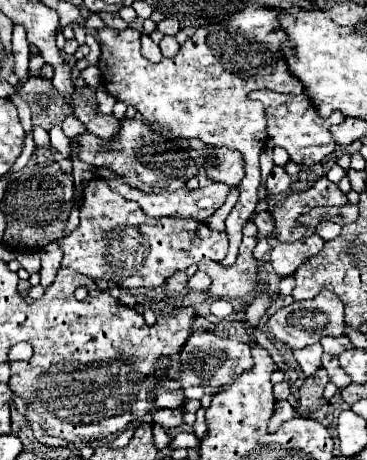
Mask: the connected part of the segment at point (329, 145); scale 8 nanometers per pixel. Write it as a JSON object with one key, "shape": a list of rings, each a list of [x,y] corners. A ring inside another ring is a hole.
{"shape":[[[269,89],[255,90],[248,94],[251,100],[261,101],[268,119],[268,147],[282,147],[288,151],[290,159],[302,169],[310,169],[320,163],[326,155],[336,149],[336,141],[330,133],[330,125],[342,123],[344,115],[334,113],[330,119],[322,119],[306,95],[286,95]]]}

